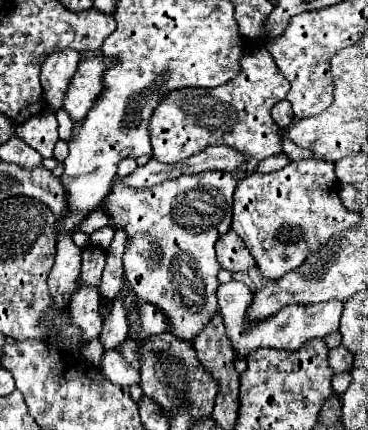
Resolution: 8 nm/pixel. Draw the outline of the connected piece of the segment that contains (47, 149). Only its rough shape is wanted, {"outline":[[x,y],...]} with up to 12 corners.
{"outline":[[53,111],[17,125],[17,137],[41,157],[53,157],[59,141]]}

